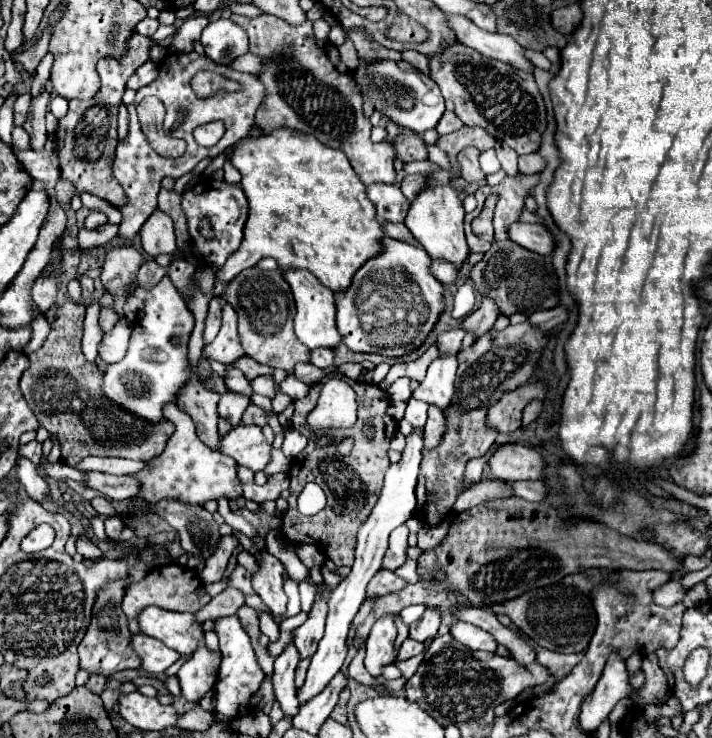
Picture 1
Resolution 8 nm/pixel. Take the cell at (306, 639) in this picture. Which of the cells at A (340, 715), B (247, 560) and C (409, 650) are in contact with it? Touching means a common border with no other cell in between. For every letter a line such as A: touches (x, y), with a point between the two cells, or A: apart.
A: apart
B: apart
C: apart

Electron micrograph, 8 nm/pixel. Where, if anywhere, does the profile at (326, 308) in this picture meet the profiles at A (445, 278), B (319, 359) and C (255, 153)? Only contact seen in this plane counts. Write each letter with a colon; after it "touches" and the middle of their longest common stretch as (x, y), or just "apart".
A: apart
B: touches (323, 347)
C: touches (311, 274)

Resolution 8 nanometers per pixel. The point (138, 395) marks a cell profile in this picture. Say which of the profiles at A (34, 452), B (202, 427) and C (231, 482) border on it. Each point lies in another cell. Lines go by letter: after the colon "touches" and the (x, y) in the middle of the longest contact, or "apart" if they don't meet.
A: apart
B: touches (183, 387)
C: touches (164, 406)

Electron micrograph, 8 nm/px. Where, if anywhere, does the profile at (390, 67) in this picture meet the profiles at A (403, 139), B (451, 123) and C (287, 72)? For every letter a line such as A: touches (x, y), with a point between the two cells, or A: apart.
A: touches (402, 127)
B: touches (440, 118)
C: touches (356, 85)

